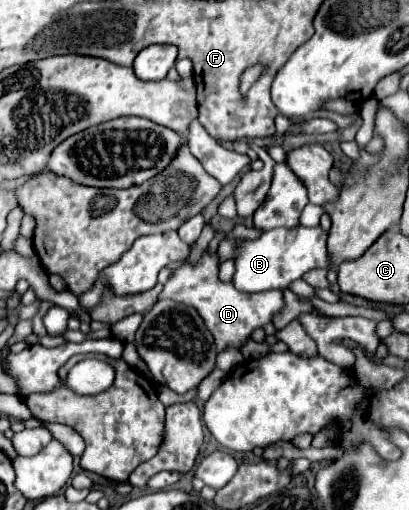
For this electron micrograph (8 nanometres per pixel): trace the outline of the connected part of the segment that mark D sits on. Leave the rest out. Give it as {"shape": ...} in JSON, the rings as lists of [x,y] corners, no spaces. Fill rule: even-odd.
{"shape":[[[208,250],[202,252],[198,262],[188,262],[188,258],[178,266],[168,282],[164,284],[164,290],[160,294],[160,300],[174,300],[186,306],[194,306],[198,314],[202,316],[206,328],[214,336],[214,344],[218,352],[224,352],[226,348],[242,348],[254,330],[264,328],[274,320],[278,312],[284,308],[284,294],[282,290],[266,290],[256,294],[242,294],[232,286],[232,282],[222,282],[218,278],[220,260],[217,253],[210,254]]]}

